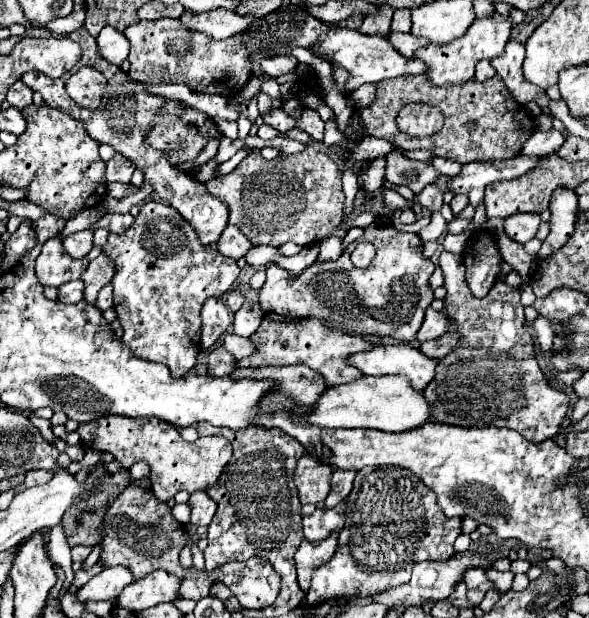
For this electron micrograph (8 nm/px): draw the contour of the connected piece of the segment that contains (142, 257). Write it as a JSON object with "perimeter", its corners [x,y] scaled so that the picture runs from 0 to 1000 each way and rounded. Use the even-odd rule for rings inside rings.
{"perimeter":[[[248,327],[224,366],[207,379],[187,379],[177,395],[177,411],[194,424],[197,443],[190,450],[194,502],[207,524],[207,557],[214,557],[234,579],[251,586],[272,586],[285,592],[292,612],[309,612],[333,589],[340,570],[340,502],[350,482],[374,482],[390,469],[407,443],[404,427],[370,408],[367,395],[340,395],[329,369],[285,330]]]}

